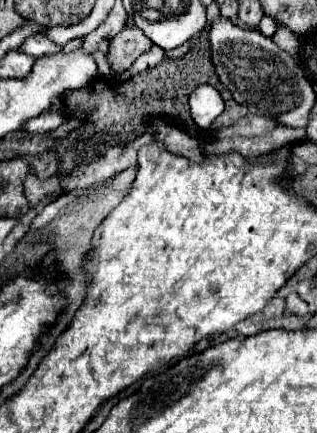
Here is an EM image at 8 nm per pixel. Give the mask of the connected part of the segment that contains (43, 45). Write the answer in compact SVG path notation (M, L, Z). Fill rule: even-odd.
M29 37L23 45L19 45L19 51L21 51L21 53L27 53L27 55L31 55L31 57L41 57L41 55L47 55L47 53L57 53L57 51L61 51L61 47L53 45L53 43L47 41L47 39Z

